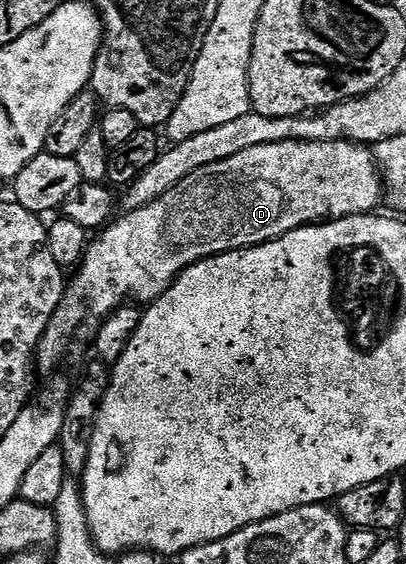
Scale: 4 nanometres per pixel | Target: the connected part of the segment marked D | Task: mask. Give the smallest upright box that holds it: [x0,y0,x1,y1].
[36,140,384,372]

